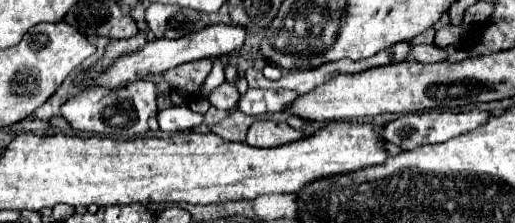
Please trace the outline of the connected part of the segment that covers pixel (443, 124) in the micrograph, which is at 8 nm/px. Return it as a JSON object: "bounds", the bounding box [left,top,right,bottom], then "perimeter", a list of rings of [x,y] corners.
{"bounds":[383,109,493,149],"perimeter":[[[445,109],[439,111],[425,111],[425,113],[411,113],[411,115],[403,115],[391,123],[385,125],[383,129],[383,137],[391,143],[395,143],[401,149],[417,149],[421,145],[431,145],[431,143],[443,143],[447,139],[465,135],[477,127],[483,127],[493,115],[489,111],[479,111],[479,109],[471,109],[471,111],[463,111],[463,113],[451,113]]]}

